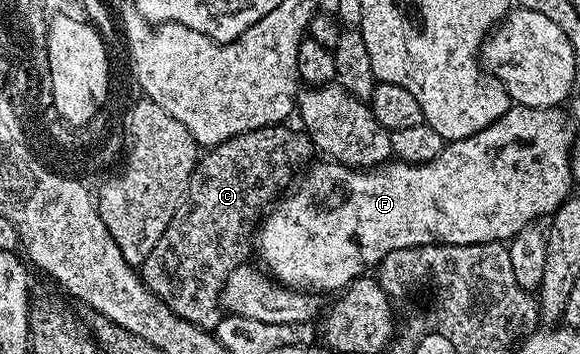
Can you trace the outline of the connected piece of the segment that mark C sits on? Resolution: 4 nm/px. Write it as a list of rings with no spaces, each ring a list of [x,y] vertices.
[[[277,124],[240,133],[220,145],[211,147],[199,157],[188,181],[185,204],[175,210],[166,230],[162,232],[157,244],[154,244],[153,251],[138,270],[148,288],[179,318],[211,330],[220,323],[221,315],[216,314],[216,310],[219,311],[220,308],[220,296],[225,281],[230,272],[247,263],[254,231],[261,221],[265,202],[271,203],[279,195],[279,188],[292,176],[292,168],[304,164],[306,166],[315,155],[316,149],[307,131],[290,127]]]

